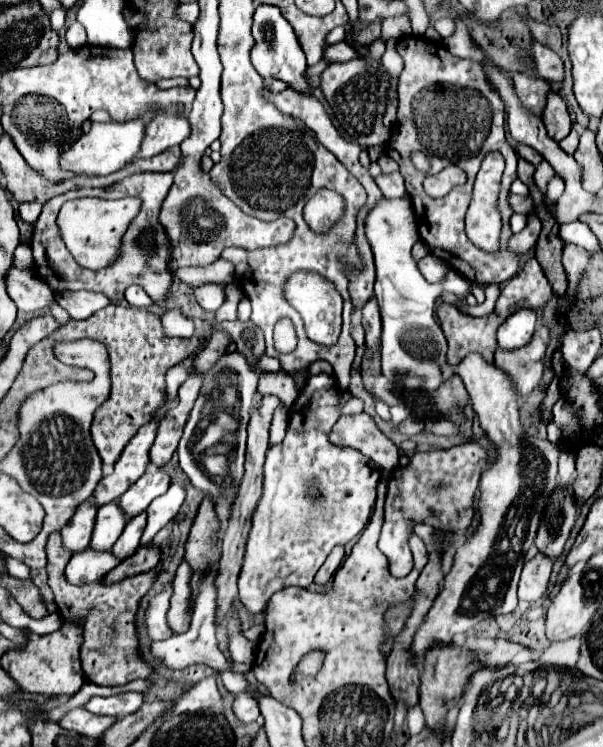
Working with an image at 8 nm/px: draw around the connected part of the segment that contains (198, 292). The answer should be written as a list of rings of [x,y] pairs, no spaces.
[[[203,284],[203,286],[197,286],[193,292],[199,306],[209,312],[215,312],[225,302],[225,290],[221,284]]]

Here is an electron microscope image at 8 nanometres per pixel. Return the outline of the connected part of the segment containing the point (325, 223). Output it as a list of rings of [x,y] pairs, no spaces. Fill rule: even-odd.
[[[317,192],[305,204],[305,220],[315,232],[327,232],[343,214],[343,198],[337,192]]]

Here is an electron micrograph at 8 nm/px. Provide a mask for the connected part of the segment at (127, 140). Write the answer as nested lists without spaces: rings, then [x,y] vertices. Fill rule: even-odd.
[[[131,120],[123,124],[93,122],[89,134],[83,134],[77,142],[73,142],[67,150],[61,152],[59,164],[65,172],[71,172],[75,176],[107,176],[135,158],[135,152],[139,150],[143,136],[145,136],[145,124],[141,120]]]

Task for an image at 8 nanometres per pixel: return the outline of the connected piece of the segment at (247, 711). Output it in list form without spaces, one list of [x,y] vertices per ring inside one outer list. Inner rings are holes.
[[[239,692],[235,694],[233,700],[233,714],[243,722],[243,724],[251,724],[259,718],[259,706],[257,700],[249,694],[249,692]]]

